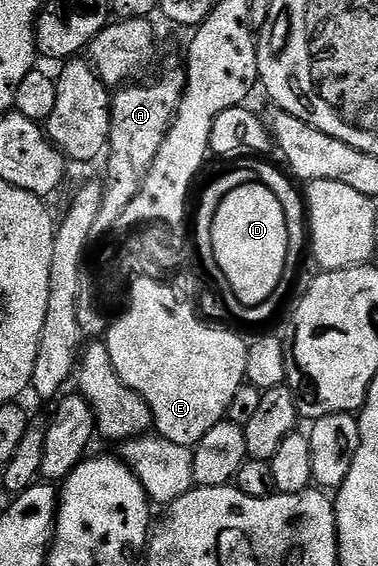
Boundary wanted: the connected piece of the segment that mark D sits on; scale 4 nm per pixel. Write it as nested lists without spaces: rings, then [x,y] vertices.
[[[261,181],[245,183],[223,197],[211,224],[211,247],[212,243],[220,278],[228,290],[229,287],[233,290],[232,298],[236,302],[259,306],[278,294],[286,271],[288,229],[280,199],[265,184]]]

